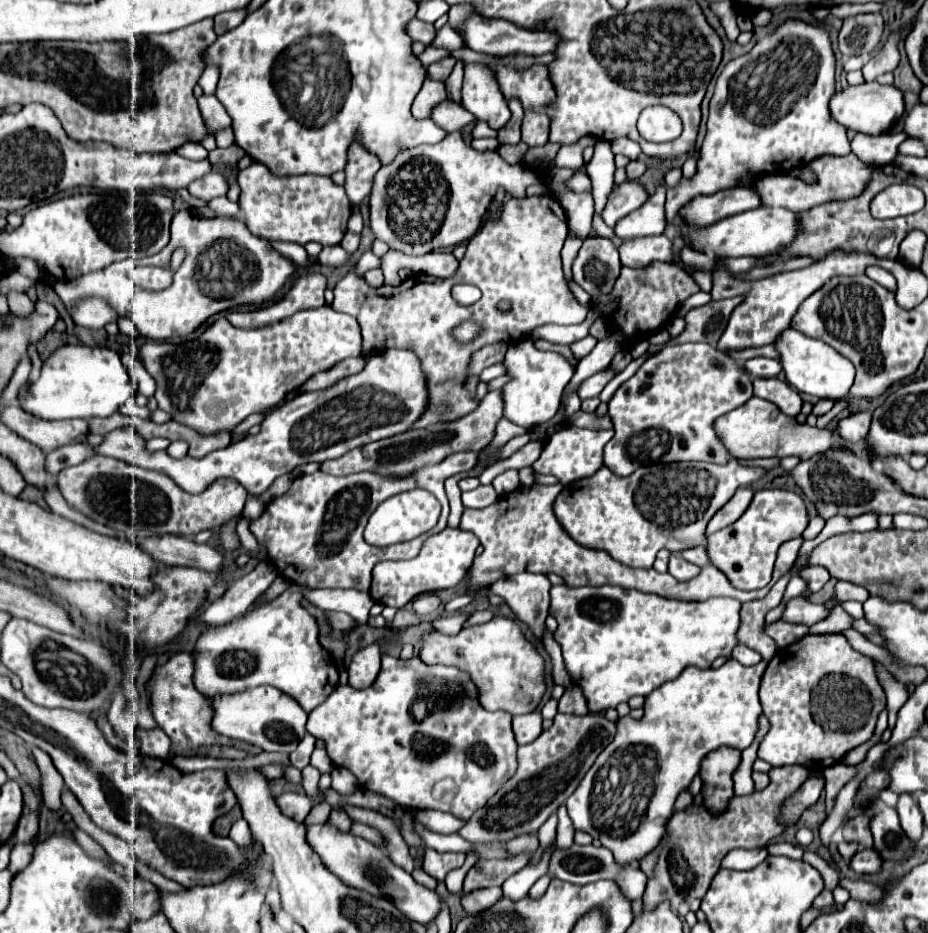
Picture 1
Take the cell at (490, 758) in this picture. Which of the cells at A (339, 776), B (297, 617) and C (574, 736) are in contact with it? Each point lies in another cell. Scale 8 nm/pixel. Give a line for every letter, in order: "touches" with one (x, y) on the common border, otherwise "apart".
A: touches (350, 772)
B: touches (325, 700)
C: touches (501, 786)

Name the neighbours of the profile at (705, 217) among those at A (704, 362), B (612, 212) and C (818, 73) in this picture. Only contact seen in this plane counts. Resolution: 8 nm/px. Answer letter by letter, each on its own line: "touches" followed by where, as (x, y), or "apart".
A: apart
B: apart
C: touches (711, 194)

